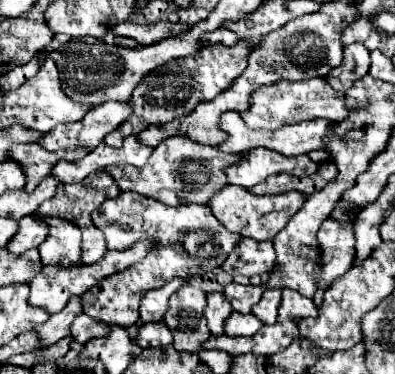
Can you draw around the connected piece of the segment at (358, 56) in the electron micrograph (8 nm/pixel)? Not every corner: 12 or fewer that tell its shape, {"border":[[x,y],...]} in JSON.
{"border":[[363,44],[343,48],[343,62],[325,76],[337,92],[347,92],[369,70]]}

